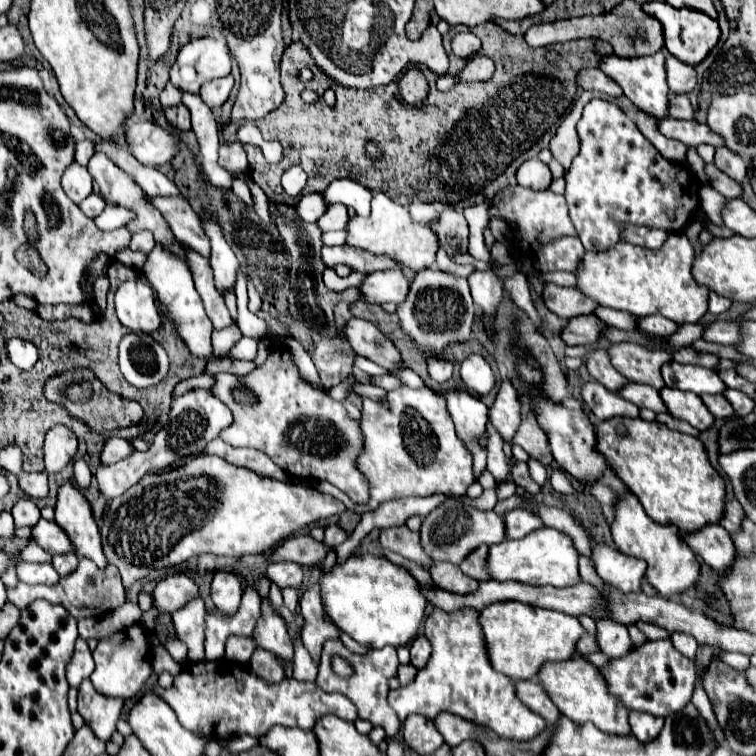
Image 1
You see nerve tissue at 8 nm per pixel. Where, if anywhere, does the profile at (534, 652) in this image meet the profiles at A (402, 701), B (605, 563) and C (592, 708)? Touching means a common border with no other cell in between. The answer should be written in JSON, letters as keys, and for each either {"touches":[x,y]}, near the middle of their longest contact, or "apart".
{"A":{"touches":[487,651]},"B":"apart","C":{"touches":[552,661]}}

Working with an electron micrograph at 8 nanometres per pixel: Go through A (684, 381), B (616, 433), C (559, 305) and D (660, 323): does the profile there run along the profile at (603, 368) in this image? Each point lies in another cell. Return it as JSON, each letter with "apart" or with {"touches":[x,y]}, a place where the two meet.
{"A":"apart","B":"apart","C":"apart","D":"apart"}

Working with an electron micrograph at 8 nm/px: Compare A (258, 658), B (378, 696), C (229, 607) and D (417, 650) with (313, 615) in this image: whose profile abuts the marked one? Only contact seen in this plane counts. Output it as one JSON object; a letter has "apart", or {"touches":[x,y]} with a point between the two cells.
{"A":"apart","B":{"touches":[323,645]},"C":"apart","D":"apart"}

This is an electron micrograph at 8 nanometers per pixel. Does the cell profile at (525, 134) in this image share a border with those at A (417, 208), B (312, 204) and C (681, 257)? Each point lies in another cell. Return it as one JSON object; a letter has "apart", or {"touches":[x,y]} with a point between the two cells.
{"A":{"touches":[425,202]},"B":{"touches":[312,192]},"C":"apart"}

